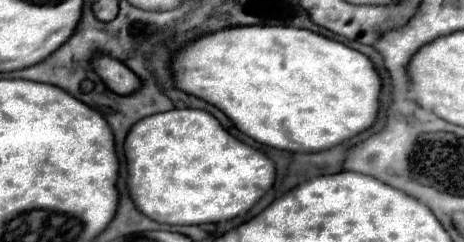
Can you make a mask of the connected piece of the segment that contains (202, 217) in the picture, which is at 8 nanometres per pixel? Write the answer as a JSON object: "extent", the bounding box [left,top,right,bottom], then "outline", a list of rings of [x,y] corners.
{"extent":[124,109,276,225],"outline":[[[172,109],[138,121],[124,143],[128,189],[134,205],[150,219],[168,225],[218,223],[250,211],[274,185],[276,165],[262,151],[232,137],[220,121],[202,109]]]}

